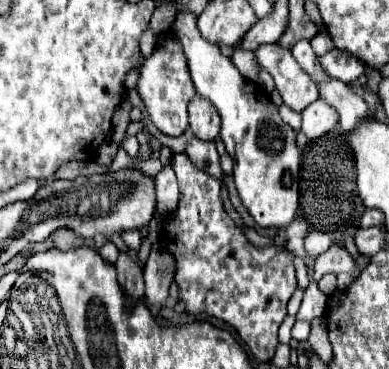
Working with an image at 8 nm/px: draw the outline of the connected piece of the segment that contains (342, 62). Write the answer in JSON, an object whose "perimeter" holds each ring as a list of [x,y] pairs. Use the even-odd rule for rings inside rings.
{"perimeter":[[[337,48],[329,50],[323,56],[317,56],[317,62],[321,64],[323,72],[329,78],[335,78],[335,80],[341,80],[341,82],[357,80],[365,70],[365,64],[361,60],[353,58],[351,54],[345,54],[343,50],[337,50]]]}

